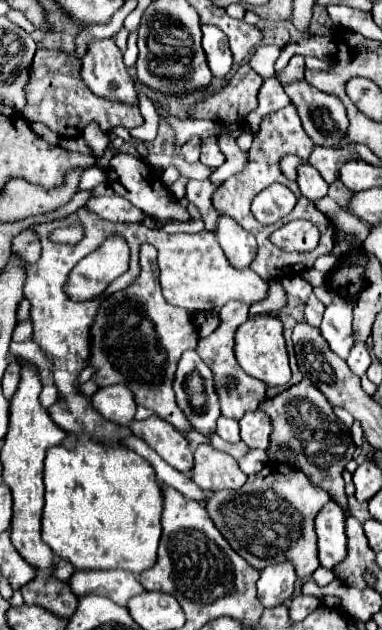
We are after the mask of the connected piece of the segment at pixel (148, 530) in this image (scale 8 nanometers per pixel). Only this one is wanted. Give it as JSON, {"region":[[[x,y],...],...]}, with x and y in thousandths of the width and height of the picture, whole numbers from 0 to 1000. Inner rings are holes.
{"region":[[[233,695],[223,698],[196,698],[196,705],[181,711],[181,705],[154,705],[128,711],[123,727],[118,727],[118,749],[113,749],[113,762],[118,762],[118,806],[113,806],[113,860],[139,873],[144,883],[186,892],[196,898],[196,905],[332,905],[348,911],[369,911],[380,905],[390,905],[406,892],[411,892],[411,875],[416,865],[416,851],[421,851],[421,806],[427,806],[427,784],[421,784],[421,771],[406,759],[406,746],[395,743],[395,737],[369,727],[364,721],[353,721],[348,714],[322,714],[322,711],[285,711],[270,708],[259,702],[243,702]]]}

